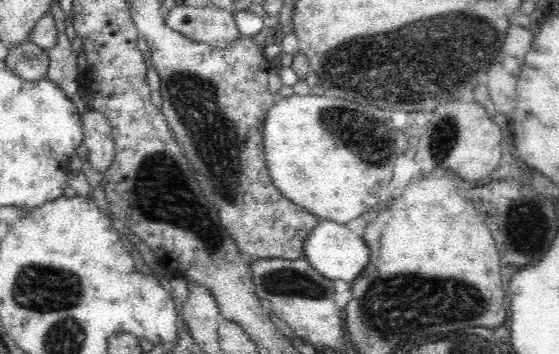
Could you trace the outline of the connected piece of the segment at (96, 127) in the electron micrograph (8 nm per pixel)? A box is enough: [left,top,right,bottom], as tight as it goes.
[80,110,115,174]

